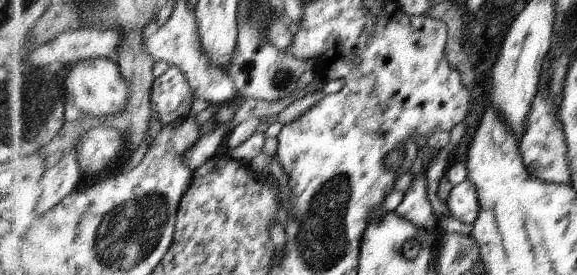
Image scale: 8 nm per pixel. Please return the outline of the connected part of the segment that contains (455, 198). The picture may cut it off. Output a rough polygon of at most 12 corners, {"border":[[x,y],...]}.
{"border":[[468,178],[453,186],[444,204],[467,224],[481,214],[477,186]]}

